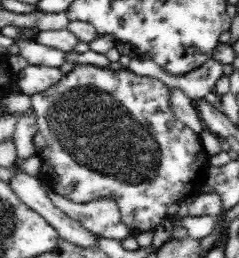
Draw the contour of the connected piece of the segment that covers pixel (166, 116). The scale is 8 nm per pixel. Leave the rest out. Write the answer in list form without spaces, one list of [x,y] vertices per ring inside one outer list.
[[[79,65],[69,74],[65,74],[63,80],[55,84],[52,88],[31,96],[32,109],[31,115],[39,124],[39,131],[45,135],[47,146],[40,152],[42,160],[40,176],[45,184],[52,192],[61,195],[61,197],[75,202],[77,204],[85,204],[95,199],[113,198],[119,207],[123,222],[136,232],[154,231],[162,220],[168,218],[169,208],[181,202],[182,198],[196,196],[201,190],[207,186],[206,180],[208,172],[212,169],[210,164],[210,155],[206,152],[201,144],[199,133],[189,129],[182,121],[177,119],[174,114],[171,102],[172,89],[166,86],[161,80],[150,78],[149,76],[138,76],[128,69],[117,71],[110,70],[108,67],[99,68],[94,65]]]

